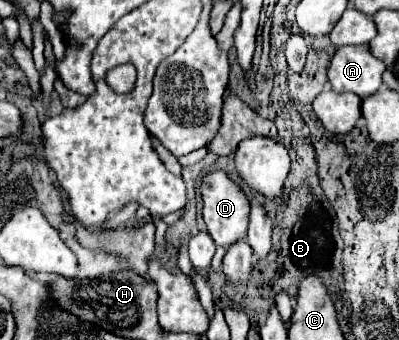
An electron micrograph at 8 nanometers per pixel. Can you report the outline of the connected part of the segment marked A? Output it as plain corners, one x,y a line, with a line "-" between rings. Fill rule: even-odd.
363,44
337,48
327,76
335,92
353,92
361,98
367,98
383,84
383,72
383,62
371,54
367,44

